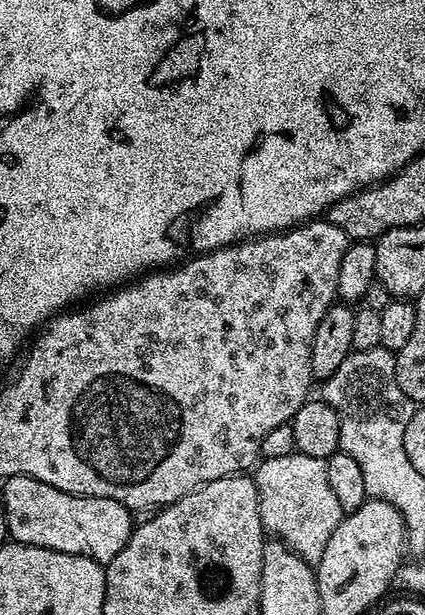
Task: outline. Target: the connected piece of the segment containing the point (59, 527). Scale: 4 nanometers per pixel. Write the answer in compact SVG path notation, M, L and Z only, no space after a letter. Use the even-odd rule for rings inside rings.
M39 480L39 508L31 512L31 532L18 536L16 544L28 544L38 548L57 550L74 556L87 556L91 560L106 562L116 556L131 537L132 509L113 498L78 496L57 490Z

